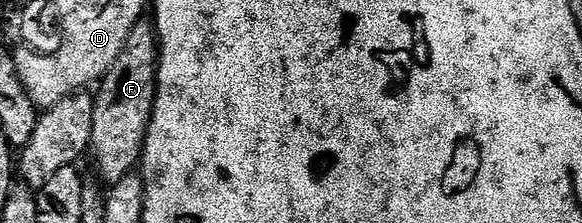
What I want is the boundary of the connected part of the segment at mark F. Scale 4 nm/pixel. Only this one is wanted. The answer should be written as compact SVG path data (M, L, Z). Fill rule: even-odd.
M141 18L130 30L125 48L113 68L103 76L100 93L94 96L94 122L90 151L96 159L100 176L109 182L126 178L141 163L148 123L156 101L156 69L158 67L158 37L153 21Z

